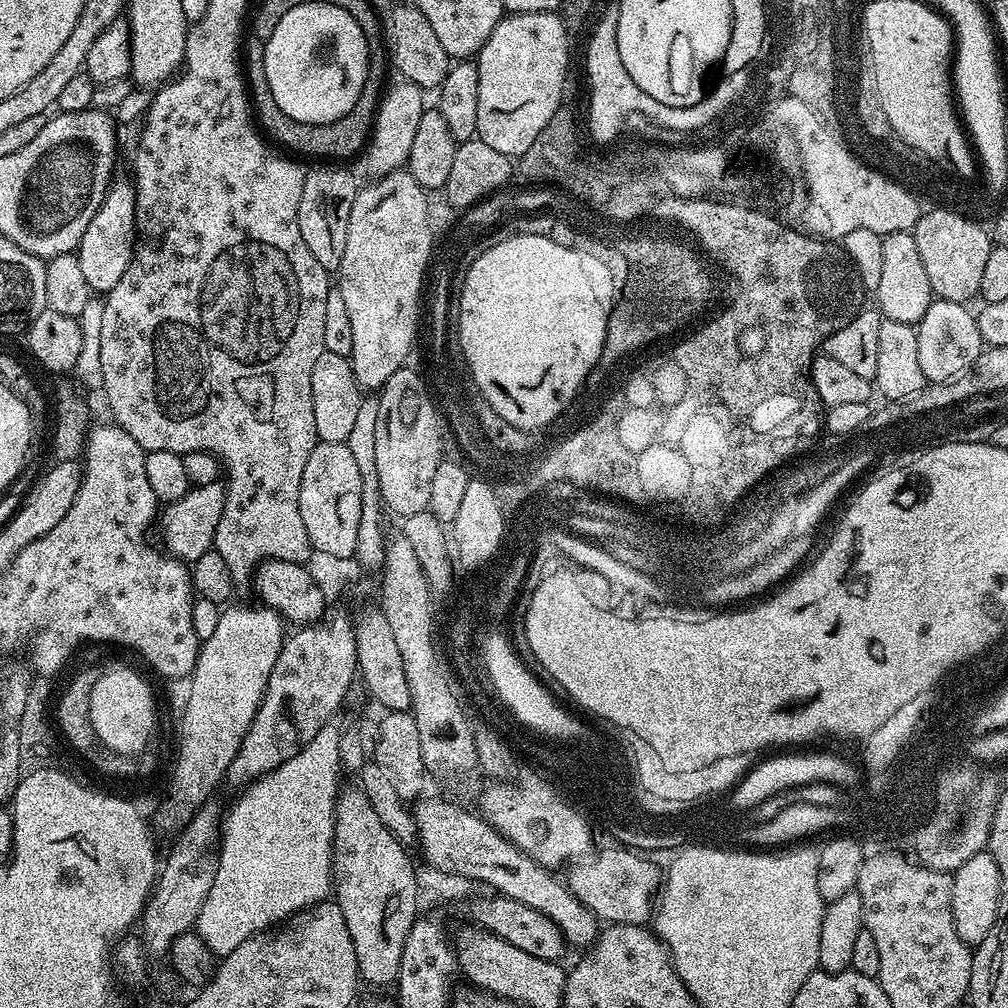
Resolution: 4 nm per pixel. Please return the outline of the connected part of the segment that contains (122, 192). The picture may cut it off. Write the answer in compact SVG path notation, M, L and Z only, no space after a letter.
M113 179L90 226L86 226L82 234L80 247L74 253L93 293L107 294L111 288L118 286L118 278L122 278L122 274L126 274L126 266L130 266L136 238L136 190L133 181Z

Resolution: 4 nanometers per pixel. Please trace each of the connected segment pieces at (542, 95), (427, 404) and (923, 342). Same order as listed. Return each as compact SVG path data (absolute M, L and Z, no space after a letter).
M556 12L508 14L498 22L498 26L494 26L494 34L490 34L490 38L486 38L486 46L482 46L482 50L474 60L478 70L478 126L476 127L476 134L482 142L486 142L486 146L498 150L498 154L507 154L507 152L524 152L524 148L528 148L528 145L532 144L532 136L536 136L536 132L540 132L540 124L544 124L544 120L548 120L548 116L552 116L552 108L556 108L556 96L562 100L565 99L564 79L568 76L568 39L570 39L570 33Z
M411 366L400 368L379 389L381 405L375 431L375 461L383 507L397 518L405 518L427 509L434 470L438 470L444 448L442 415L432 400L425 377Z
M933 299L920 323L915 325L918 338L918 363L929 384L946 383L963 374L981 354L985 342L980 337L976 318L968 304Z

